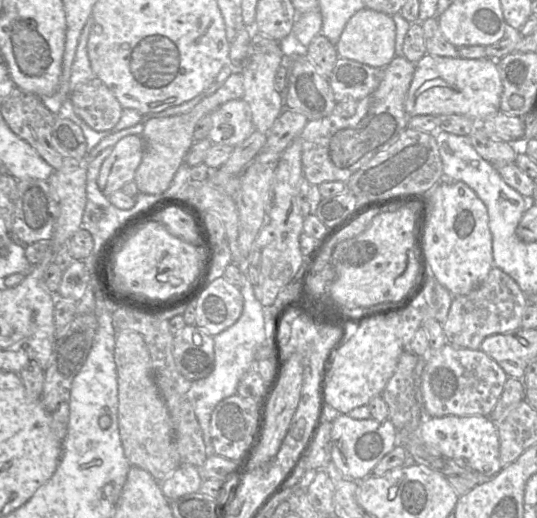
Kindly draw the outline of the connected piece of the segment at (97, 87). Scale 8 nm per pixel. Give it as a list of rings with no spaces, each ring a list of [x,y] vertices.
[[[98,77],[76,85],[69,99],[75,113],[96,131],[112,129],[123,109],[113,92]]]

